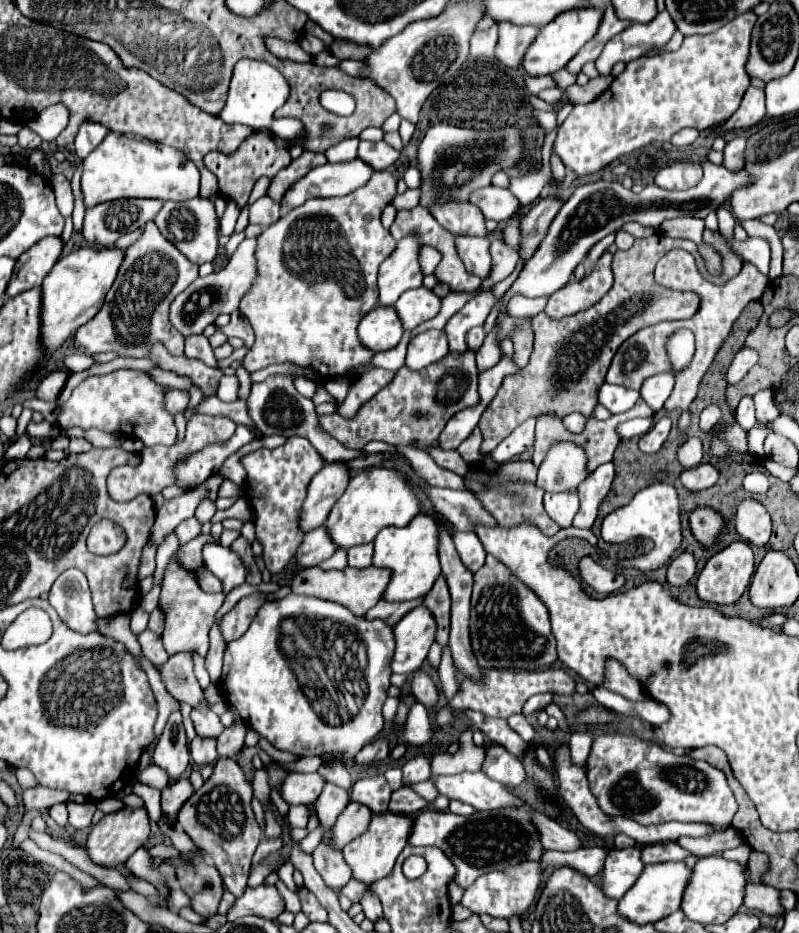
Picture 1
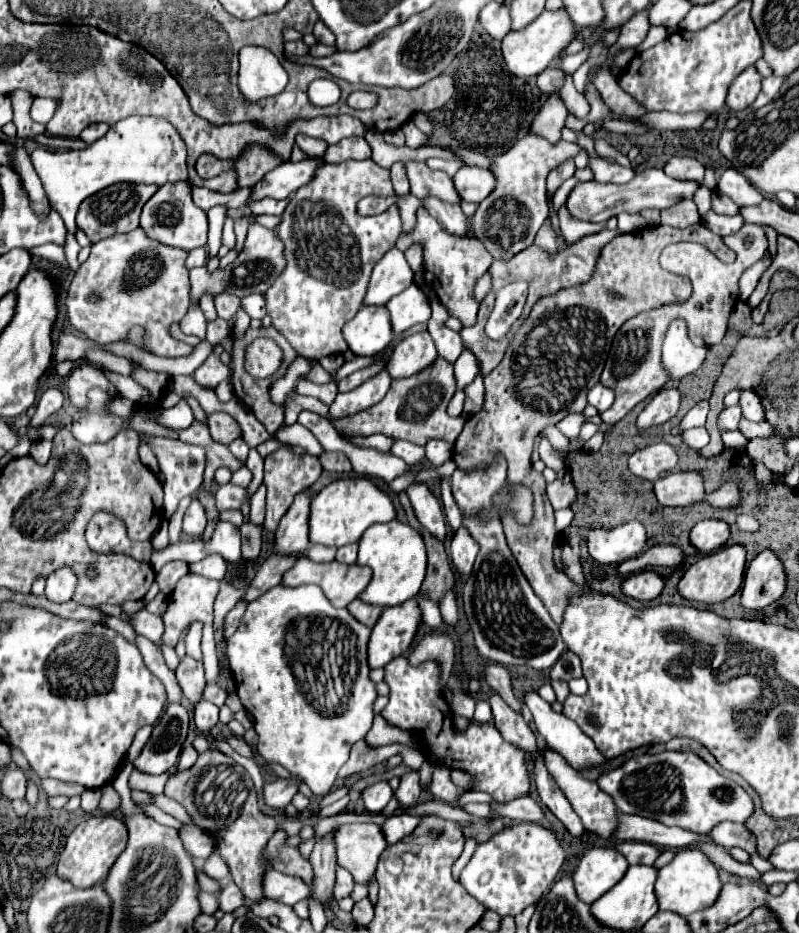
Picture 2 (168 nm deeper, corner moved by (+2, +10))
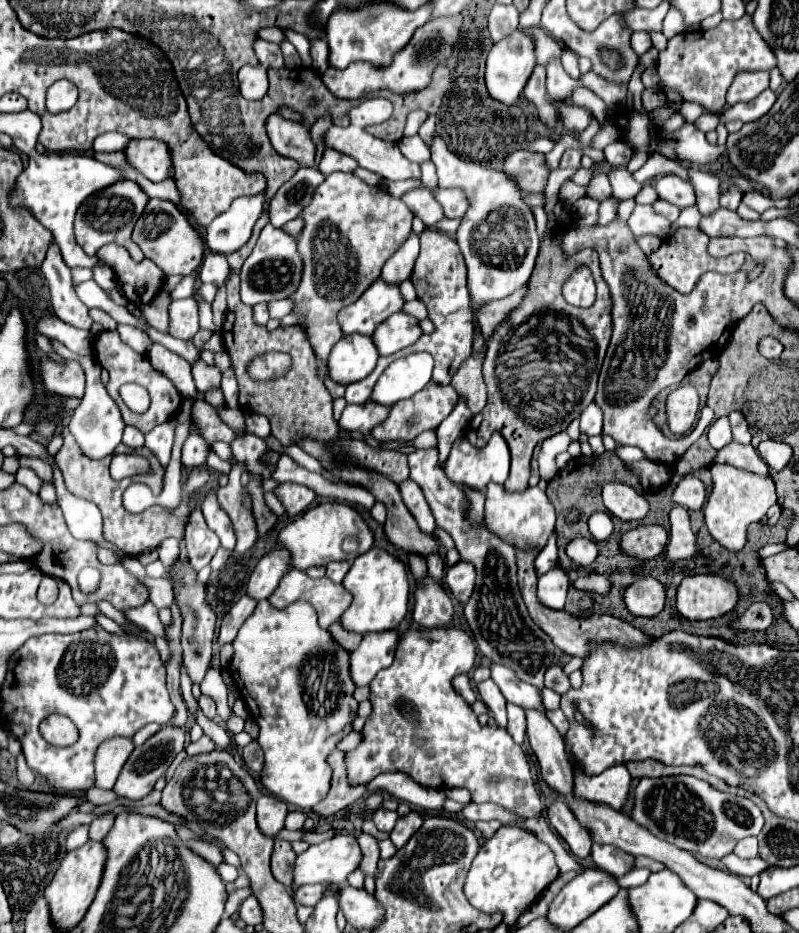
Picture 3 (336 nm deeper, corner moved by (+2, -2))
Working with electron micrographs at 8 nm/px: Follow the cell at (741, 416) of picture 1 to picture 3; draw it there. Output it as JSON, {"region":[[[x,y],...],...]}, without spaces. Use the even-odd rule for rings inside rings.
{"region":[[[721,417],[709,427],[709,443],[713,449],[721,449],[731,441],[731,425],[727,417]]]}

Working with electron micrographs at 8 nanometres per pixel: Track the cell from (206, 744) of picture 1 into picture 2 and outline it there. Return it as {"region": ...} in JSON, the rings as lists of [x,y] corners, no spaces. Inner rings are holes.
{"region":[[[201,701],[195,709],[195,727],[197,727],[197,733],[201,735],[209,735],[215,725],[219,723],[219,707],[215,707],[213,703],[209,701]]]}

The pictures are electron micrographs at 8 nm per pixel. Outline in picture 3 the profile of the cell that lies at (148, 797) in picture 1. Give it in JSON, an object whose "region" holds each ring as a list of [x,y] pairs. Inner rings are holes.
{"region":[[[229,863],[219,865],[217,871],[219,871],[219,875],[221,875],[221,879],[223,879],[225,883],[233,883],[233,881],[239,877],[239,871],[237,871],[233,865],[229,865]]]}

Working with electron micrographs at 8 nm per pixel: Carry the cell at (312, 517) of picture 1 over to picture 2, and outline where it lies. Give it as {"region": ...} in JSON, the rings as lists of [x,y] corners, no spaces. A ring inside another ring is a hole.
{"region":[[[311,487],[297,493],[289,511],[283,515],[275,533],[275,553],[301,555],[309,547],[309,499],[315,495]]]}

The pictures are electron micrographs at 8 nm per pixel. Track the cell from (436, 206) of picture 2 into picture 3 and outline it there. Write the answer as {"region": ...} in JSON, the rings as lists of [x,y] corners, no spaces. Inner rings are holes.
{"region":[[[417,187],[417,189],[411,189],[411,191],[403,193],[401,201],[413,211],[415,217],[423,219],[423,223],[427,227],[431,227],[439,219],[443,219],[441,205],[435,201],[435,195],[429,189],[425,189],[425,187]]]}

